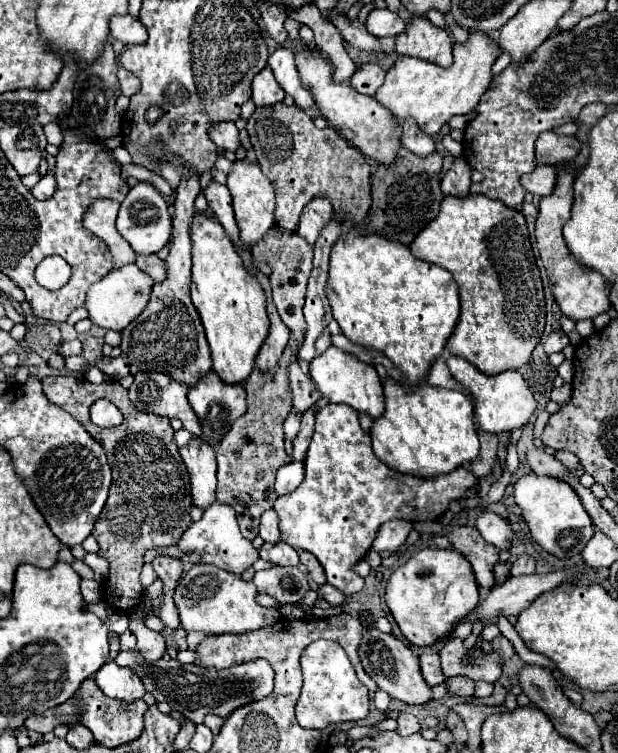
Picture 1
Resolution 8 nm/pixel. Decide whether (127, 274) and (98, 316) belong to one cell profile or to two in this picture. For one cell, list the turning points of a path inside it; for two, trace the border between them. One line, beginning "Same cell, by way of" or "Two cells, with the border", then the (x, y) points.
Same cell, by way of (108, 294)

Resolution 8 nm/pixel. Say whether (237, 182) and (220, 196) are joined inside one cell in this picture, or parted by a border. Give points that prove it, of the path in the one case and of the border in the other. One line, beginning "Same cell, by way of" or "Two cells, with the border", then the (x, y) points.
Two cells, with the border (226, 185), (232, 196), (233, 210), (237, 226), (239, 227), (240, 239), (250, 249)

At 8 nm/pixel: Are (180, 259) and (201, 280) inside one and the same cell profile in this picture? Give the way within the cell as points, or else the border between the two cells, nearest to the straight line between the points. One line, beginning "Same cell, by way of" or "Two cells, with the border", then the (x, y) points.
Two cells, with the border (197, 211), (194, 213), (190, 229), (192, 240), (190, 295), (192, 303), (198, 310), (202, 320), (212, 359)

